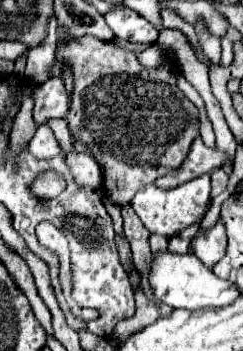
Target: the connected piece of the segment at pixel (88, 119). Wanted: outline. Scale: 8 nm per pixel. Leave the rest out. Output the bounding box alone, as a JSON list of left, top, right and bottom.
[52,35,200,205]

